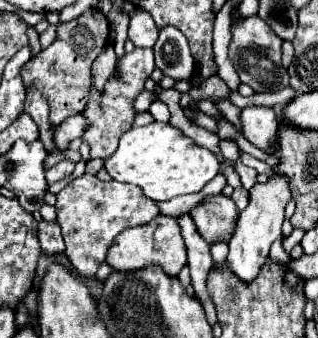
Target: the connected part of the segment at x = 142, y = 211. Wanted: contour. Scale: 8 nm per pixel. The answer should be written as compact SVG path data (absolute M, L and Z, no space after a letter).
M86 173L70 181L56 197L56 221L62 227L66 255L74 269L86 279L96 275L100 263L106 259L108 247L122 229L148 223L158 215L156 203L152 203L140 187L118 181L100 181L96 175Z

